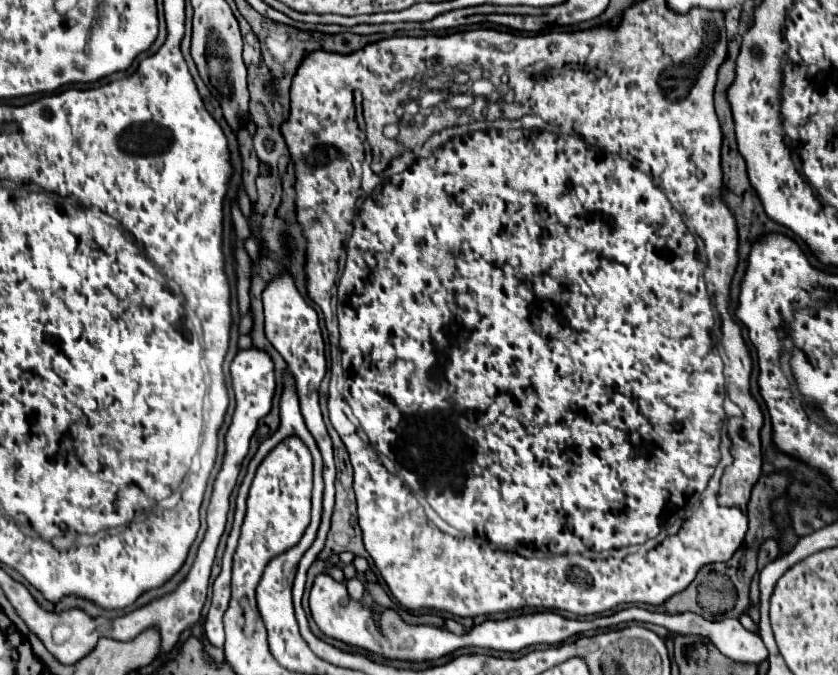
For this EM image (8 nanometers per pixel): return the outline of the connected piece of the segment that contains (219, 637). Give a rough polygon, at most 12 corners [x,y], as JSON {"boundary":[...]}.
{"boundary":[[205,618],[207,640],[223,648],[225,632],[223,622]]}

